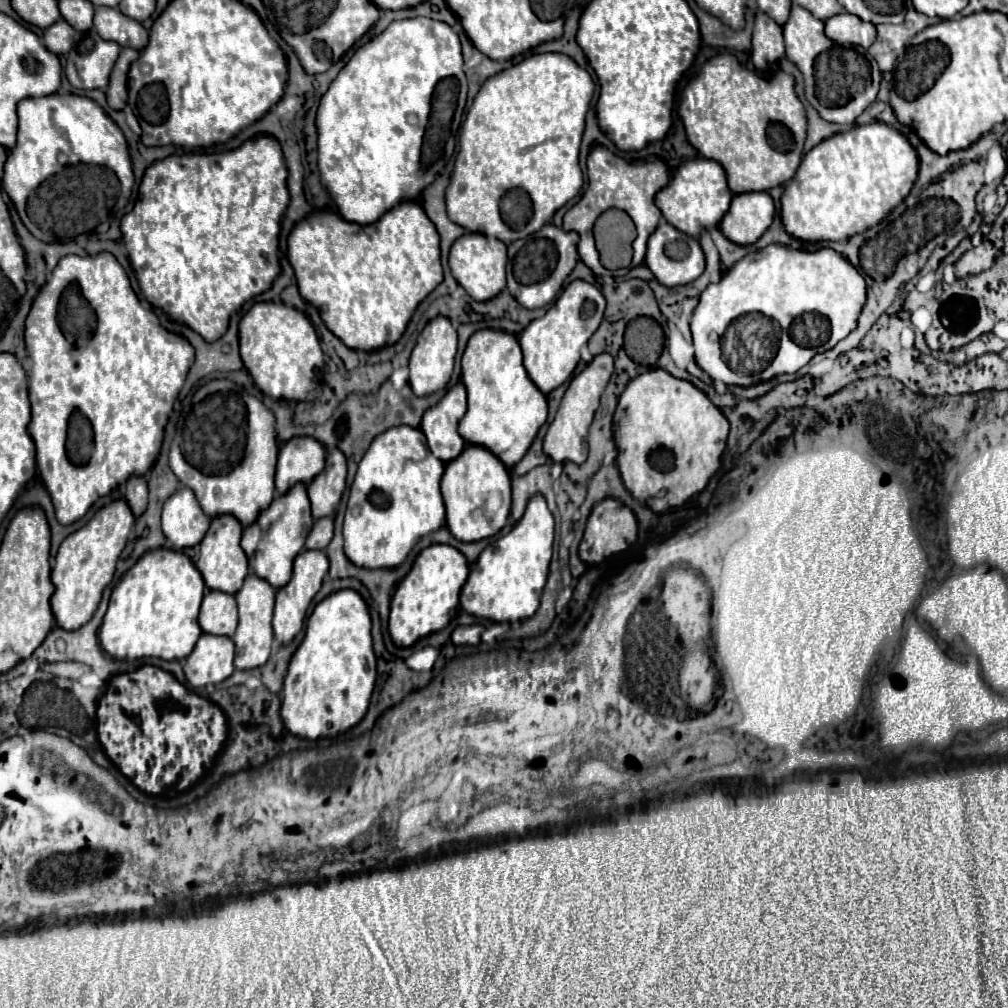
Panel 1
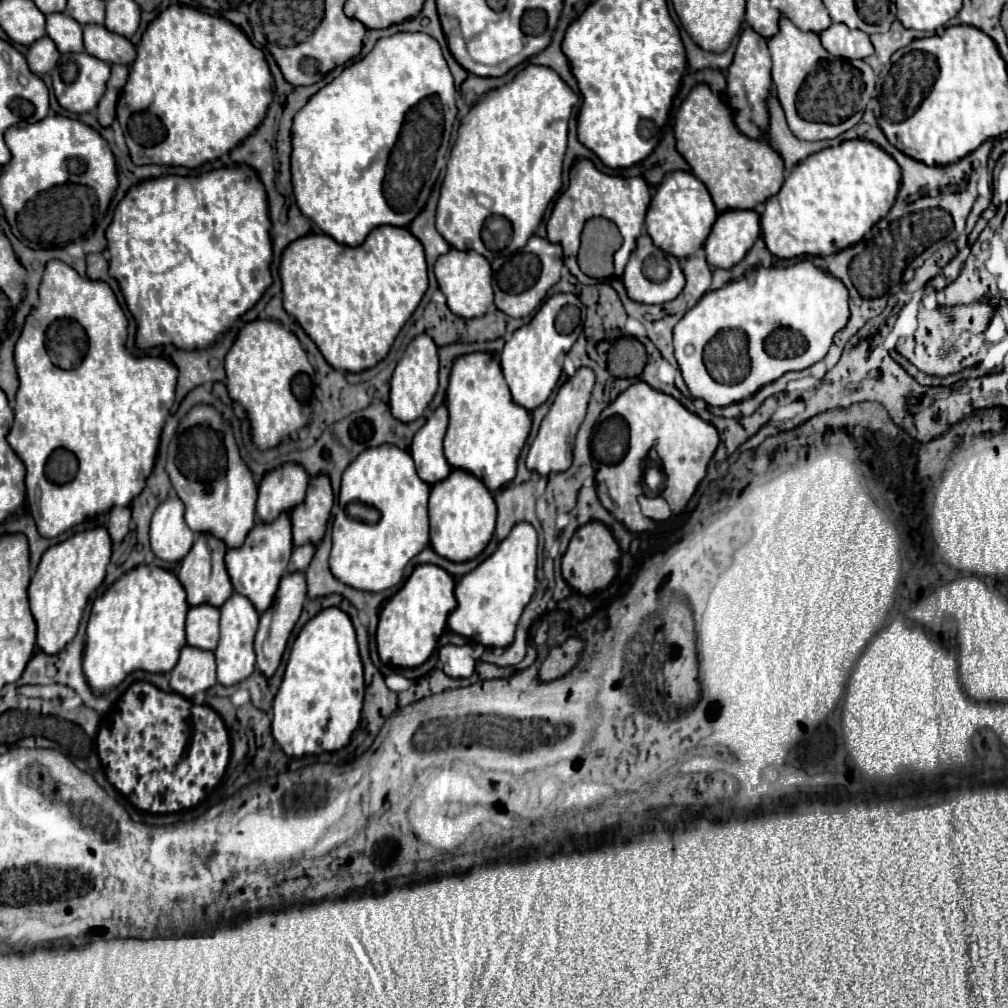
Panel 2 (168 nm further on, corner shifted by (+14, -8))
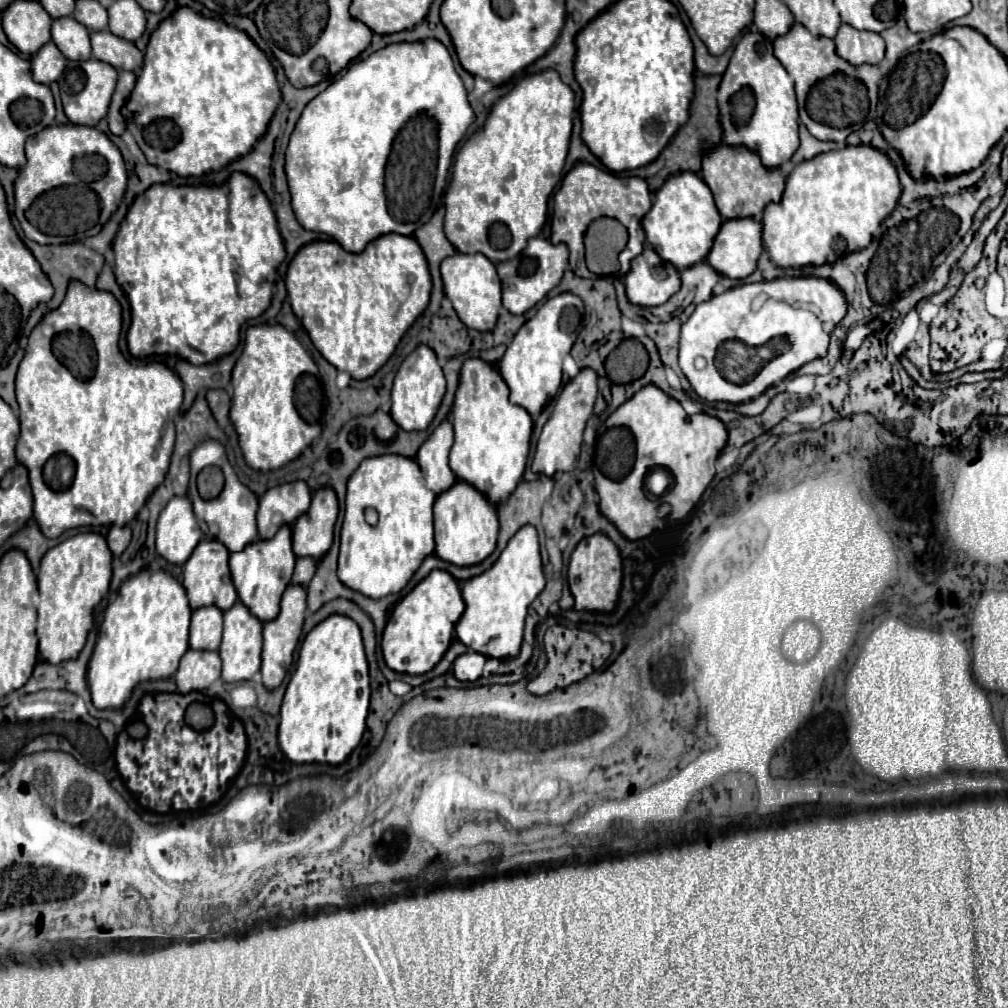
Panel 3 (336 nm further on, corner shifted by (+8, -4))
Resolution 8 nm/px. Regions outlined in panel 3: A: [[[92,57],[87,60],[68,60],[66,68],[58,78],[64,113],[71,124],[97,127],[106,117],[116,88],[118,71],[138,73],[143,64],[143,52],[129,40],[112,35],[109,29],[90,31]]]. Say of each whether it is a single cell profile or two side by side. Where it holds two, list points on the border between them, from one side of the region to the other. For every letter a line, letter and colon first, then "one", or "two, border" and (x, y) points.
A: two, border (92, 57), (109, 63), (118, 70)

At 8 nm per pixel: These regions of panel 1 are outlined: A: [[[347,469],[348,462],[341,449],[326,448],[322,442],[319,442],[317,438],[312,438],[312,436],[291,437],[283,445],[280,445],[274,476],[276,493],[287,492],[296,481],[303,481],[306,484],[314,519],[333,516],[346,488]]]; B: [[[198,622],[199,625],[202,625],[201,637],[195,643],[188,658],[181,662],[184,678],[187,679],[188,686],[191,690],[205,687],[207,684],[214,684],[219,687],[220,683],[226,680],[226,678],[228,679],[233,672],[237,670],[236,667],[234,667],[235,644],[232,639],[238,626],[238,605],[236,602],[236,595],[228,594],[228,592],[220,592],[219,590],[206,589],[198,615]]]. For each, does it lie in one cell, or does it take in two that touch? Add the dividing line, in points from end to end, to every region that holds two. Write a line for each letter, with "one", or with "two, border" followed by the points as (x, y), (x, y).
A: two, border (327, 448), (325, 450), (323, 466), (307, 482), (307, 485)
B: two, border (202, 633), (227, 635), (231, 638)

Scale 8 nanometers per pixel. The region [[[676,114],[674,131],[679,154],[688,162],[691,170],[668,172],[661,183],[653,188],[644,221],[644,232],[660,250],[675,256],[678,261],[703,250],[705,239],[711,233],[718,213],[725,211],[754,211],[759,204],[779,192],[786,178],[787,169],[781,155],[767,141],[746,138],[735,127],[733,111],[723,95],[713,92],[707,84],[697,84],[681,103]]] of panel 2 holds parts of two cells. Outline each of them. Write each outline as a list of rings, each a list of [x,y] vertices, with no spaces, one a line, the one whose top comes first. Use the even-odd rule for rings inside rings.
[[[697,84],[681,103],[676,114],[674,131],[679,154],[688,162],[692,174],[705,184],[718,213],[725,211],[754,211],[759,204],[779,192],[786,178],[787,169],[781,155],[768,145],[767,141],[746,138],[735,127],[733,111],[725,102],[723,95],[713,92],[707,84]]]
[[[674,171],[668,172],[652,192],[644,221],[644,232],[651,237],[654,246],[675,256],[678,261],[703,250],[705,239],[718,218],[718,210],[714,208],[705,184],[692,171]]]

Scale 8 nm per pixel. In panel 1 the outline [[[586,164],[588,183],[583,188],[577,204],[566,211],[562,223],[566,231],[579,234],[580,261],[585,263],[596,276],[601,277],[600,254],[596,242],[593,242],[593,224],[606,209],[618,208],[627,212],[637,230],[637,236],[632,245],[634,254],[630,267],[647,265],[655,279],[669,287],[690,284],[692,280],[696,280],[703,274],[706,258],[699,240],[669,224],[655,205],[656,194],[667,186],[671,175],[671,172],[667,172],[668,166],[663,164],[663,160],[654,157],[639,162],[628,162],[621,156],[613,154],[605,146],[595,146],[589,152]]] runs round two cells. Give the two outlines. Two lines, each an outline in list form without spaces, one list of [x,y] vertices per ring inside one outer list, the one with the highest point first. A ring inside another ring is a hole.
[[[595,146],[589,152],[586,164],[588,183],[583,188],[577,204],[566,211],[562,223],[566,231],[574,231],[579,234],[579,260],[585,263],[596,276],[601,277],[600,254],[596,242],[593,242],[593,224],[606,209],[618,208],[618,210],[627,212],[637,230],[637,236],[632,245],[634,254],[630,267],[642,265],[645,261],[648,238],[655,232],[663,218],[661,210],[655,205],[655,196],[669,183],[671,172],[667,172],[668,166],[665,166],[663,160],[656,157],[639,162],[628,162],[621,156],[613,154],[605,146]]]
[[[662,218],[658,228],[648,238],[643,264],[650,268],[658,282],[669,287],[675,287],[690,284],[692,280],[699,278],[706,267],[706,258],[704,249],[697,238],[681,232]]]

